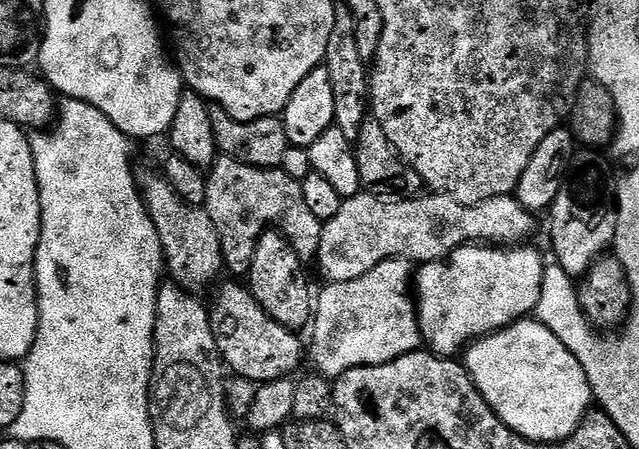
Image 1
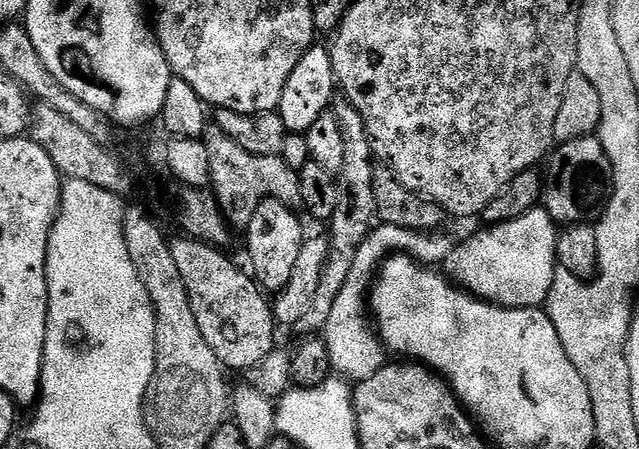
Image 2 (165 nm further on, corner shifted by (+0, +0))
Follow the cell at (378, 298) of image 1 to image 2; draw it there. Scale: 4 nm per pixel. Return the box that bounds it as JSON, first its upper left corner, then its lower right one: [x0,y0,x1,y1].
[322,223,458,382]

